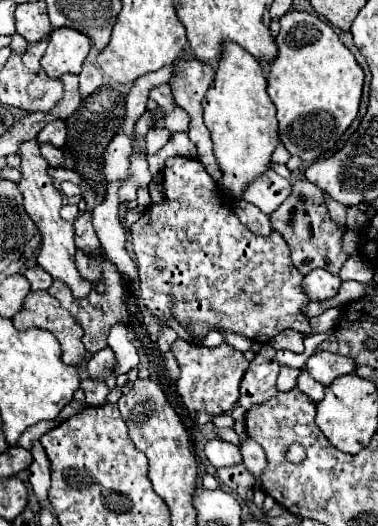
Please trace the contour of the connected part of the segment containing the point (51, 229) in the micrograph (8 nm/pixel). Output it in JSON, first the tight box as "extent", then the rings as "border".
{"extent":[18,141,90,297],"border":[[[24,141],[20,143],[18,155],[22,159],[20,163],[20,173],[22,179],[18,181],[20,193],[22,193],[22,203],[24,209],[28,213],[28,217],[36,223],[40,235],[42,235],[42,245],[40,245],[40,253],[38,253],[38,265],[42,269],[46,269],[54,279],[64,281],[74,297],[86,297],[90,293],[90,283],[84,281],[78,275],[78,269],[74,267],[74,253],[76,253],[76,245],[74,245],[74,221],[66,221],[60,217],[60,207],[62,207],[62,195],[60,191],[54,187],[52,177],[48,175],[48,161],[40,155],[40,147],[38,141]]]}

